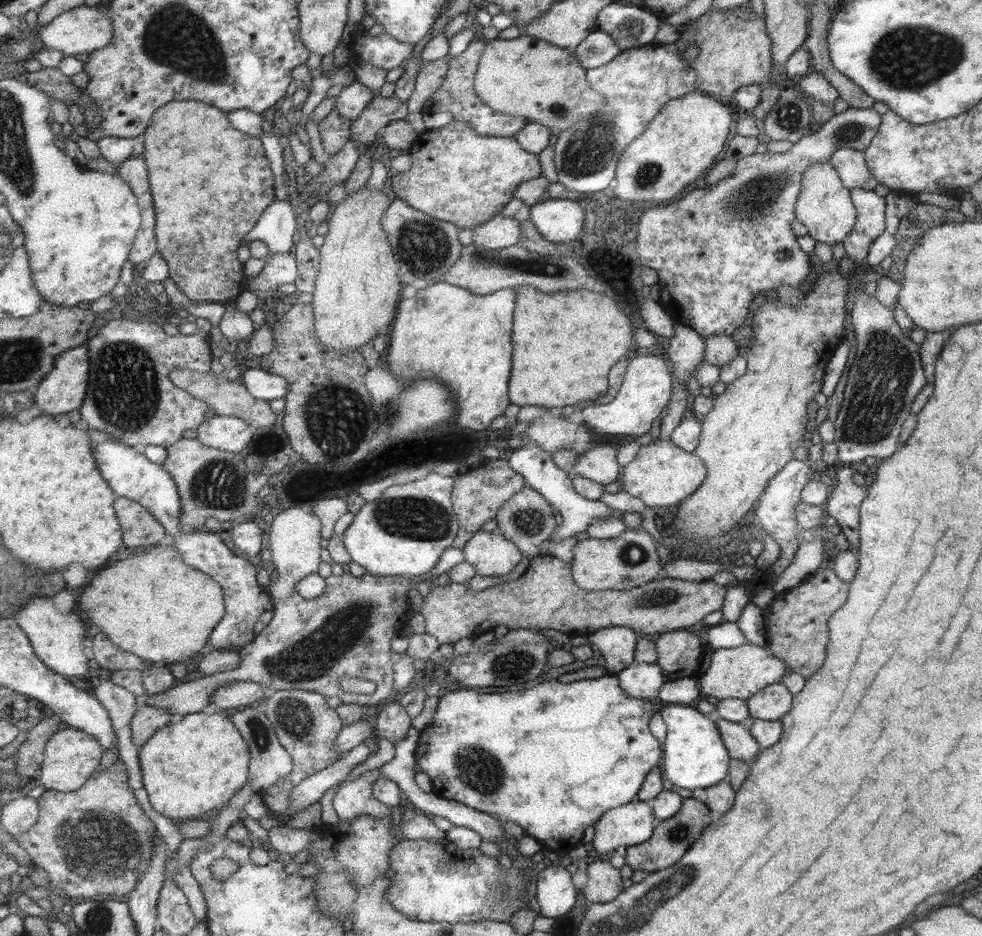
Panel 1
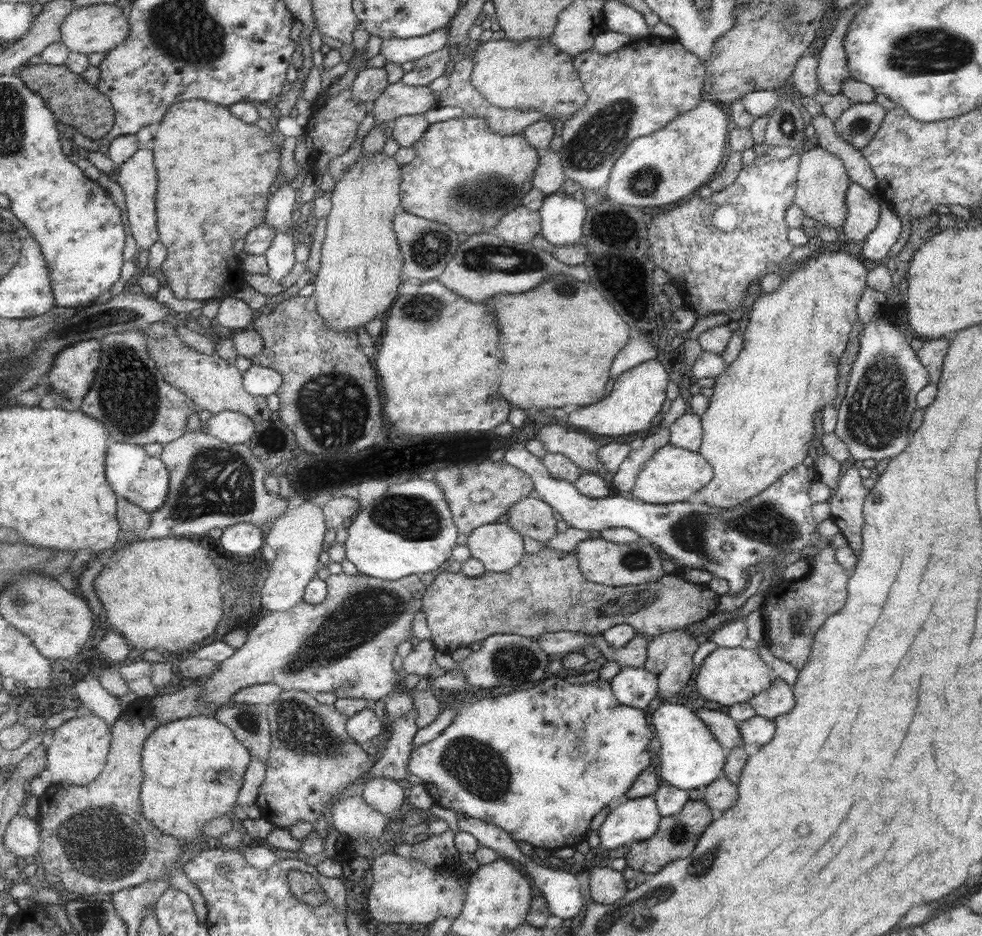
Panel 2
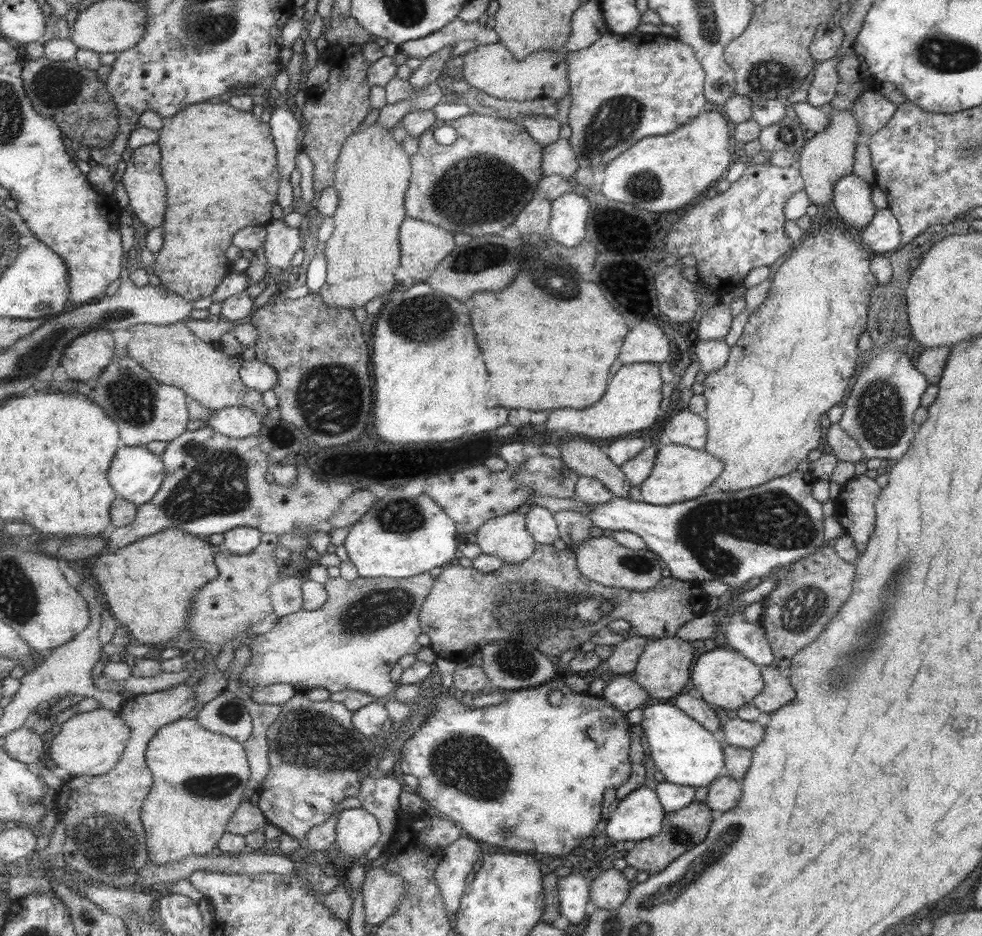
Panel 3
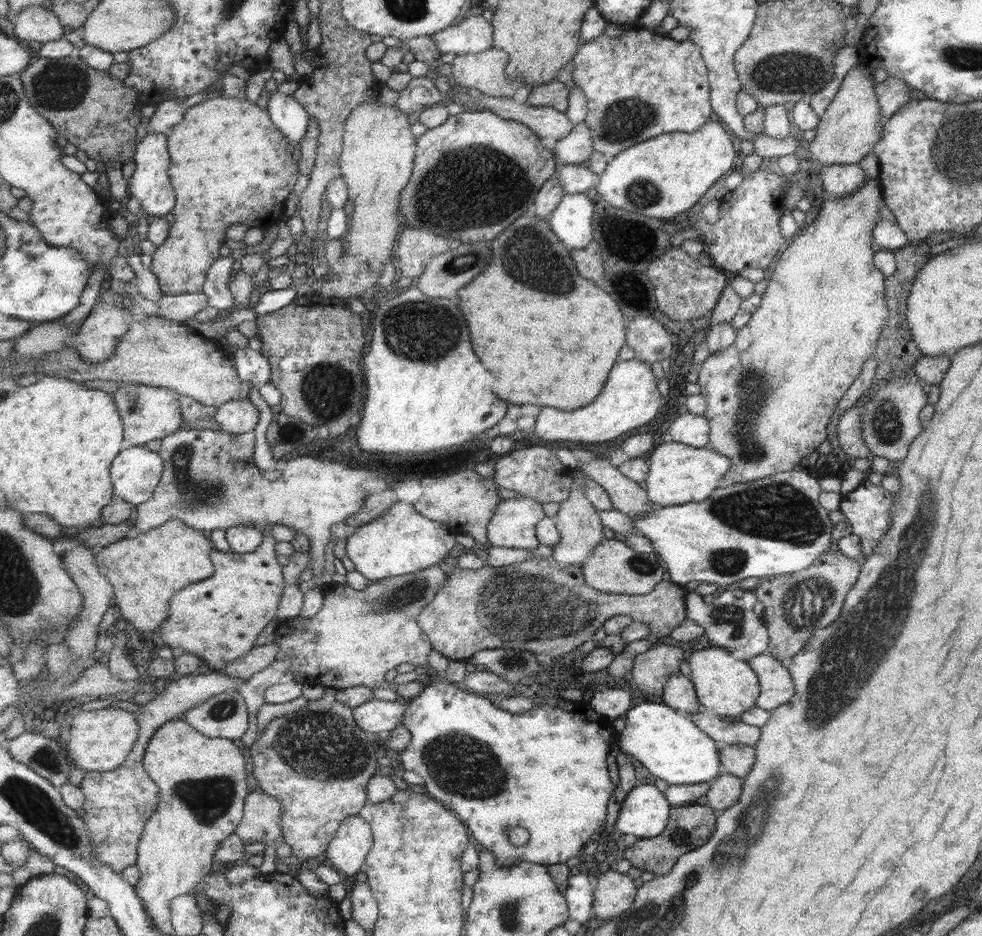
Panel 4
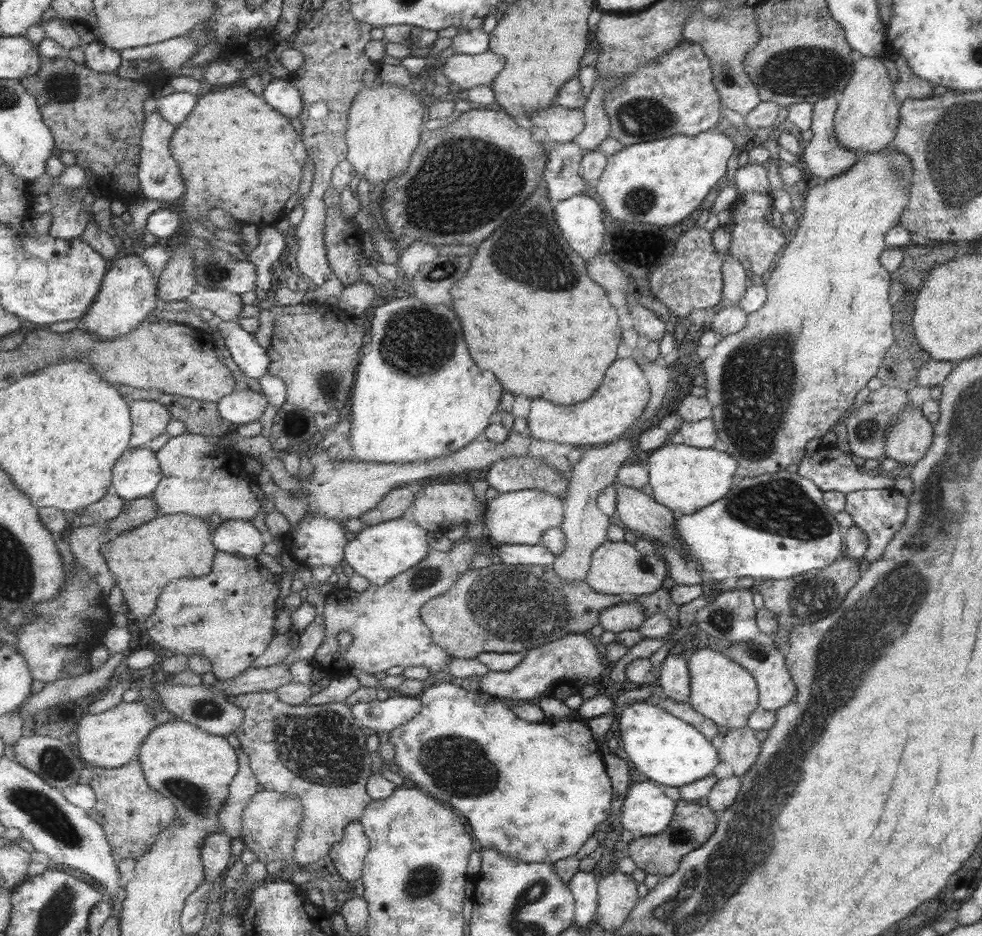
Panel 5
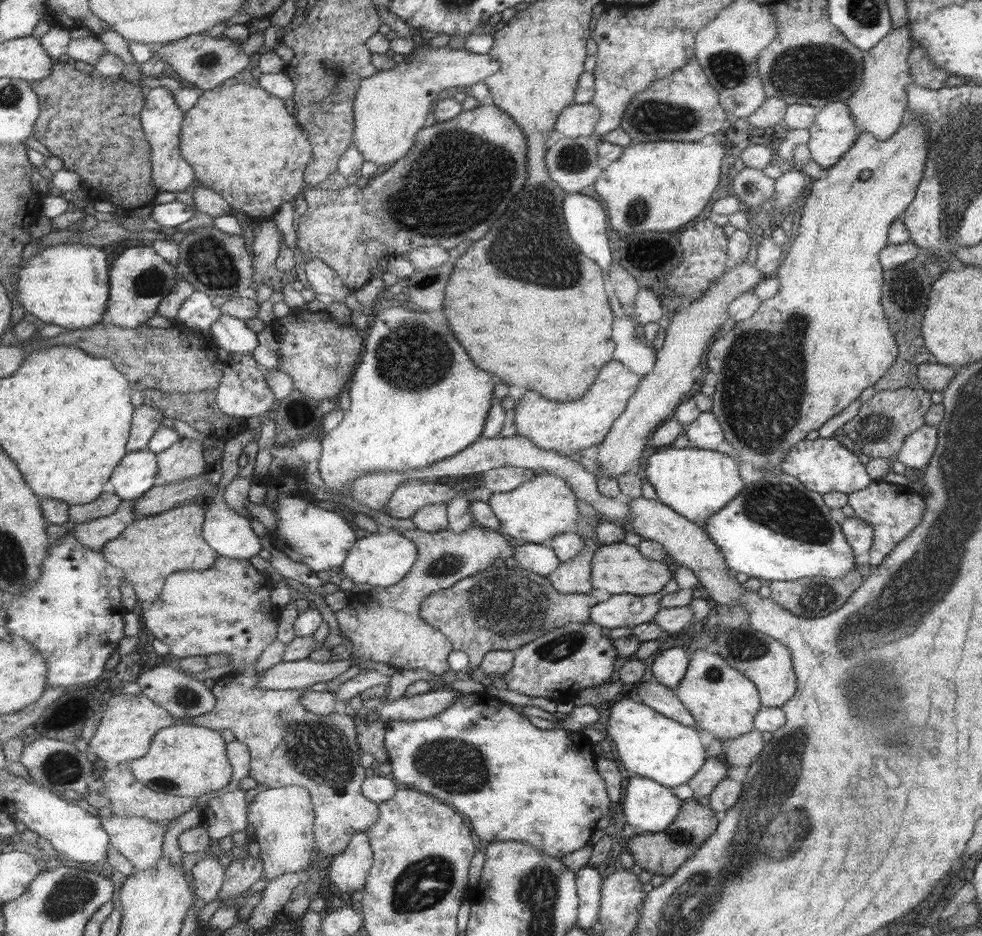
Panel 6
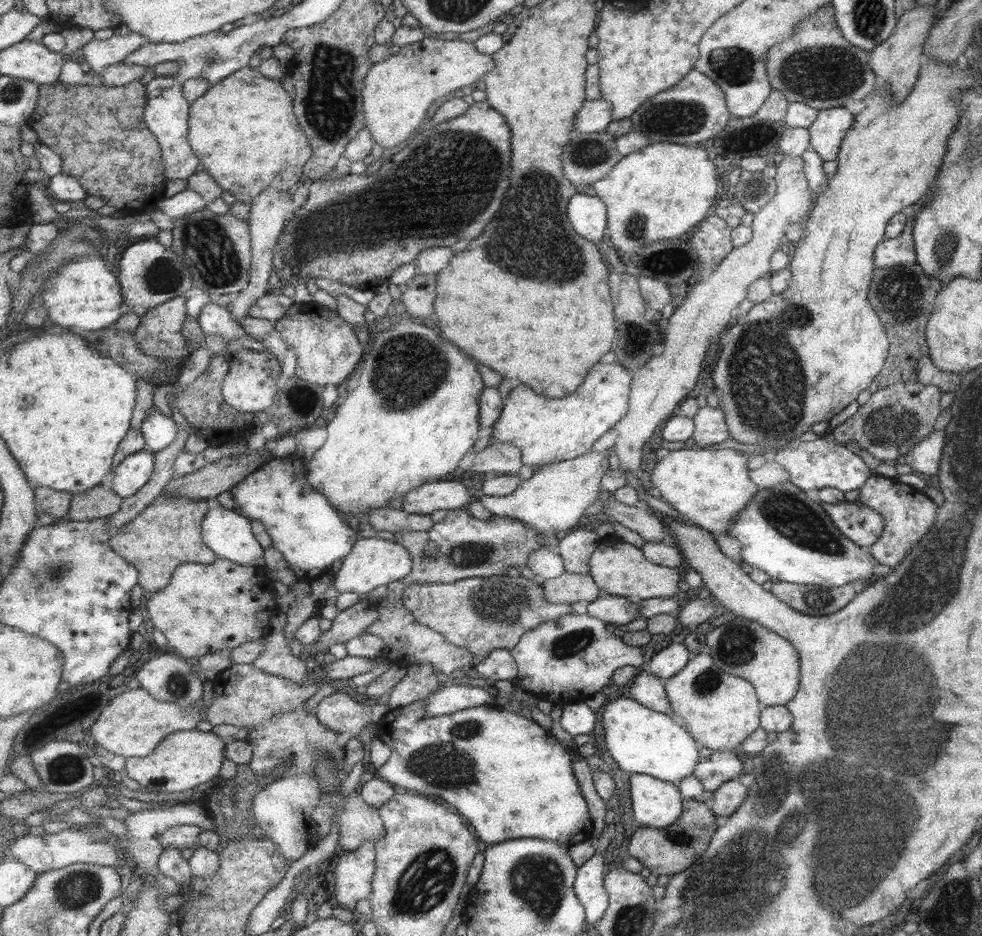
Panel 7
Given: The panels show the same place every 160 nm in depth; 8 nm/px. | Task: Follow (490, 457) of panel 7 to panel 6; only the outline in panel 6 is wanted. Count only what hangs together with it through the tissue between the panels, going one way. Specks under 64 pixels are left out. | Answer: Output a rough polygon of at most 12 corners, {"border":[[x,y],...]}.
{"border":[[516,434],[461,453],[461,476],[505,466],[559,476],[602,518],[629,530],[622,497],[597,475]]}

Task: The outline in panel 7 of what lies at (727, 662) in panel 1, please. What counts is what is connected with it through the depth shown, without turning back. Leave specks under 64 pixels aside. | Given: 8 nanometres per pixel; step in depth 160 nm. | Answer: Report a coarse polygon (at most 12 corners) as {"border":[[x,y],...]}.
{"border":[[697,654],[665,680],[670,712],[713,751],[759,727],[746,679]]}

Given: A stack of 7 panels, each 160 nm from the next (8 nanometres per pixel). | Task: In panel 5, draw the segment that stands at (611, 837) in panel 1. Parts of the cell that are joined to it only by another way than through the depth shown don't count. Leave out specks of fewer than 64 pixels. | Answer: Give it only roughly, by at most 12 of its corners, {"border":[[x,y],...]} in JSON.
{"border":[[651,782],[628,788],[621,826],[631,835],[666,831],[677,802]]}

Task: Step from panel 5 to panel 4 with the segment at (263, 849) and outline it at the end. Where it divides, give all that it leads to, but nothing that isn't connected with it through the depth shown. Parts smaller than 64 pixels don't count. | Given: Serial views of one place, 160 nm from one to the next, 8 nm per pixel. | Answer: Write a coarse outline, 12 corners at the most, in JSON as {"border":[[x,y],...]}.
{"border":[[259,789],[247,795],[236,833],[246,844],[286,842],[283,803]]}

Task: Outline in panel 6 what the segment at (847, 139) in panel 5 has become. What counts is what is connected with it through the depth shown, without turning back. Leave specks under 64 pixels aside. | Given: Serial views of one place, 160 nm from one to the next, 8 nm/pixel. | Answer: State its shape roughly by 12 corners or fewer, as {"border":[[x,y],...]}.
{"border":[[908,25],[863,52],[847,106],[861,132],[889,138],[907,114]]}

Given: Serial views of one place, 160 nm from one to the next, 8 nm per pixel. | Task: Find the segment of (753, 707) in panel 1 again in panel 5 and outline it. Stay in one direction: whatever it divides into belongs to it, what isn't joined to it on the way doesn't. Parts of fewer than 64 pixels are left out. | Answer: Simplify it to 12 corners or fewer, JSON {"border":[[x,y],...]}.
{"border":[[754,639],[731,643],[726,656],[754,677],[759,706],[775,712],[797,687],[784,650]]}

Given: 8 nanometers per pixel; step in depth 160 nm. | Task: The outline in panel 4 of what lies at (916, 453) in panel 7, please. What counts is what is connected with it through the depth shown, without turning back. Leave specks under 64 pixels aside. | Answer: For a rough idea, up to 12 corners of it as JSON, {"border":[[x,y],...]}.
{"border":[[879,384],[861,395],[871,457],[903,460],[923,431],[921,384]]}

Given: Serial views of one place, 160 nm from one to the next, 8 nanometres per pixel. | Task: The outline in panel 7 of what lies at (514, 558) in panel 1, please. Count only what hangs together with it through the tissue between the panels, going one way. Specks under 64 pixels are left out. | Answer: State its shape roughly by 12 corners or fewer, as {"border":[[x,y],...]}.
{"border":[[611,451],[545,465],[494,515],[569,532],[599,500]]}

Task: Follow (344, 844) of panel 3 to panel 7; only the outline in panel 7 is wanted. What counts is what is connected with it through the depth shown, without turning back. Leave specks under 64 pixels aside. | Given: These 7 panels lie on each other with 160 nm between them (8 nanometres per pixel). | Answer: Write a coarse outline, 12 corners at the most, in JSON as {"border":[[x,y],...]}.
{"border":[[376,841],[339,858],[332,891],[357,919],[378,870]]}

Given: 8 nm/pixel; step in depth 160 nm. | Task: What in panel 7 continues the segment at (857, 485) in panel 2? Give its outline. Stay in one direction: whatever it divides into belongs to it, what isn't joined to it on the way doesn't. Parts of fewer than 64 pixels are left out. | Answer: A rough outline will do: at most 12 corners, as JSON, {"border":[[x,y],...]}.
{"border":[[869,476],[857,502],[884,520],[871,546],[893,569],[933,526],[938,505],[896,478]]}

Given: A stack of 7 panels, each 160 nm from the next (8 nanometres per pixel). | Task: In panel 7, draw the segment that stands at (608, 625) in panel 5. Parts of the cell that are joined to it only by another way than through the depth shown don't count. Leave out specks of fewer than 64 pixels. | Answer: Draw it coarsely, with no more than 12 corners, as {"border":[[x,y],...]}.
{"border":[[603,594],[587,612],[618,627],[635,619],[629,597]]}

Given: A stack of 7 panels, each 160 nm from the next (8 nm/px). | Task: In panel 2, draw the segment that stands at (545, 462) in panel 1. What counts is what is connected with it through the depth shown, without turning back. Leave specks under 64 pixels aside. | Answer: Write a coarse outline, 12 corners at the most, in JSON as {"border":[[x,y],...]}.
{"border":[[515,446],[505,460],[568,528],[632,530],[726,580],[807,547],[813,466],[737,506],[588,498]]}

